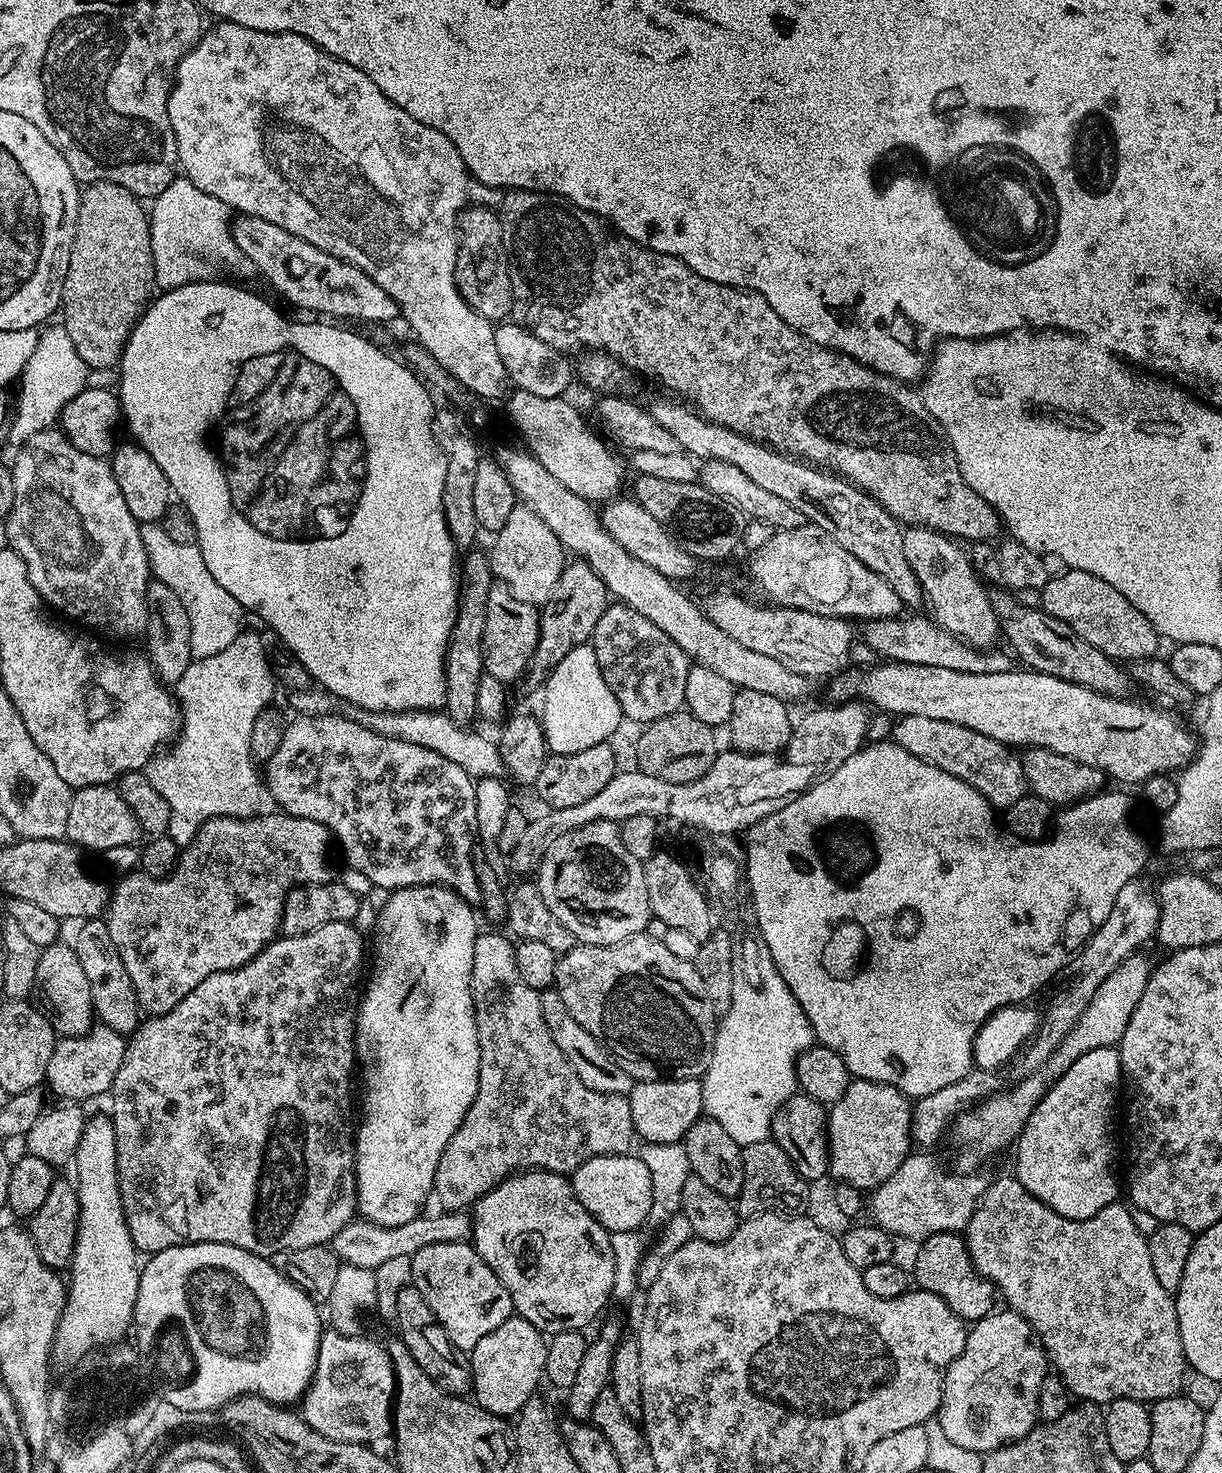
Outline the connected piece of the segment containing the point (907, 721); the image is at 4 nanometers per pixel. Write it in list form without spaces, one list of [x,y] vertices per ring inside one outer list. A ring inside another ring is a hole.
[[[906,716],[895,721],[891,739],[908,752],[918,758],[922,758],[928,764],[938,766],[950,774],[954,774],[960,780],[968,781],[968,784],[985,796],[996,810],[1007,810],[1014,802],[1018,802],[1026,794],[1026,768],[1019,755],[1015,756],[1009,745],[988,738],[986,734],[980,734],[978,730],[972,730],[962,724],[955,724],[946,720],[935,720],[934,718],[922,718],[921,716]]]

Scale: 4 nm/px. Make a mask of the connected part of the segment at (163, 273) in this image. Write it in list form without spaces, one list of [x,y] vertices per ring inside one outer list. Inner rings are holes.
[[[173,178],[170,186],[151,204],[148,229],[152,243],[152,275],[157,289],[191,284],[207,273],[204,271],[208,264],[217,264],[220,268],[245,267],[244,255],[232,236],[230,209],[218,202],[218,198],[210,198],[210,194],[198,190],[187,178]]]

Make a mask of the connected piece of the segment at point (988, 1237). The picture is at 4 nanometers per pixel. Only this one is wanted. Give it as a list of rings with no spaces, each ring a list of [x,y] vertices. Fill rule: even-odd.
[[[1015,1175],[1000,1176],[995,1181],[989,1183],[984,1196],[977,1204],[974,1214],[970,1218],[967,1228],[962,1235],[964,1243],[968,1246],[968,1257],[972,1259],[972,1265],[977,1272],[993,1285],[997,1293],[1004,1295],[1004,1300],[1009,1309],[1017,1312],[1027,1322],[1031,1331],[1038,1337],[1051,1367],[1055,1369],[1061,1380],[1068,1385],[1069,1393],[1073,1397],[1084,1402],[1091,1402],[1097,1406],[1106,1406],[1117,1398],[1130,1398],[1131,1400],[1143,1400],[1145,1402],[1155,1402],[1162,1398],[1181,1395],[1184,1384],[1184,1372],[1186,1373],[1186,1361],[1182,1350],[1182,1338],[1178,1330],[1178,1318],[1176,1317],[1176,1302],[1173,1293],[1168,1292],[1158,1282],[1158,1277],[1154,1274],[1154,1266],[1150,1262],[1150,1252],[1146,1237],[1134,1226],[1134,1218],[1131,1211],[1117,1202],[1106,1206],[1094,1218],[1085,1220],[1071,1220],[1054,1210],[1050,1210],[1038,1198],[1034,1198],[1022,1186],[1020,1180]]]

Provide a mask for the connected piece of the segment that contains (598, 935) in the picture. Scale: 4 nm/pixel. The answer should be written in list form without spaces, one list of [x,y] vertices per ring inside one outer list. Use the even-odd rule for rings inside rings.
[[[596,820],[581,828],[570,830],[554,842],[541,856],[534,872],[534,883],[542,890],[542,899],[554,913],[554,918],[574,934],[581,944],[617,944],[631,936],[643,933],[649,919],[653,917],[646,894],[643,867],[622,846],[619,827],[610,820]]]

